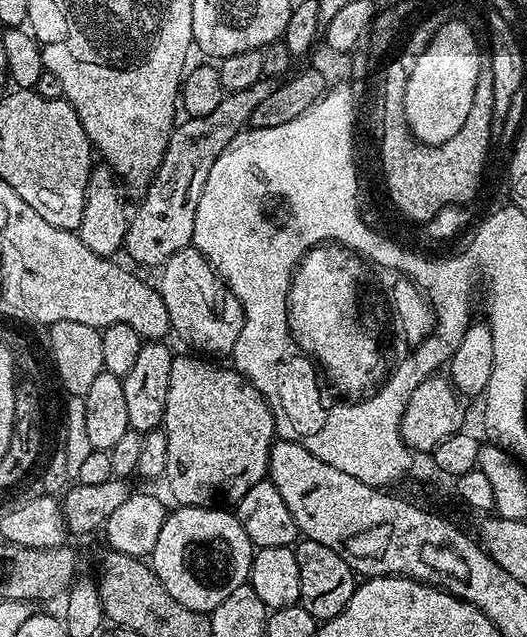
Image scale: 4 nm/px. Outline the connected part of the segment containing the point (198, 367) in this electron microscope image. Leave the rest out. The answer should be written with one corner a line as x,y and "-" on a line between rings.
202,355
175,356
172,376
168,379
168,399
164,407
162,425
168,435
168,463
164,482
179,506
217,506
219,503
236,503
248,495
248,487
256,487
267,476
270,449
276,440
274,416
270,404
256,391
237,369
217,365
217,360

